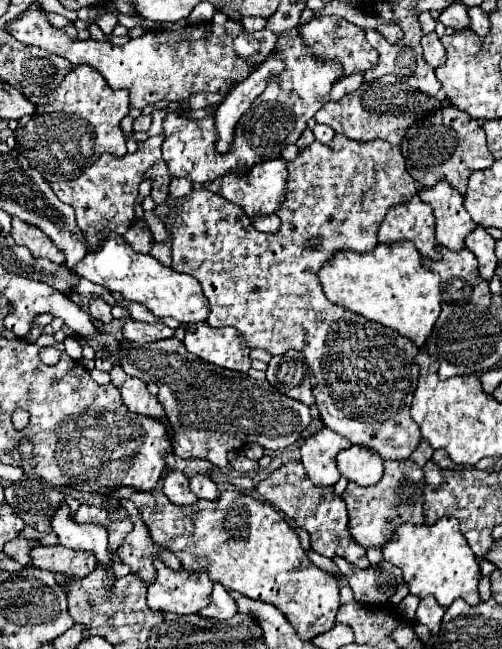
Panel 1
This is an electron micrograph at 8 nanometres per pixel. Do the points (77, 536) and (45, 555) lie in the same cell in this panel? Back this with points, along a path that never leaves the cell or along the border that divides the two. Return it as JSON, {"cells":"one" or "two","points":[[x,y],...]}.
{"cells":"two","points":[[59,543],[62,544],[62,546],[66,546],[66,548],[71,548],[72,550],[85,550],[94,553],[95,557],[97,558],[98,564]]}

